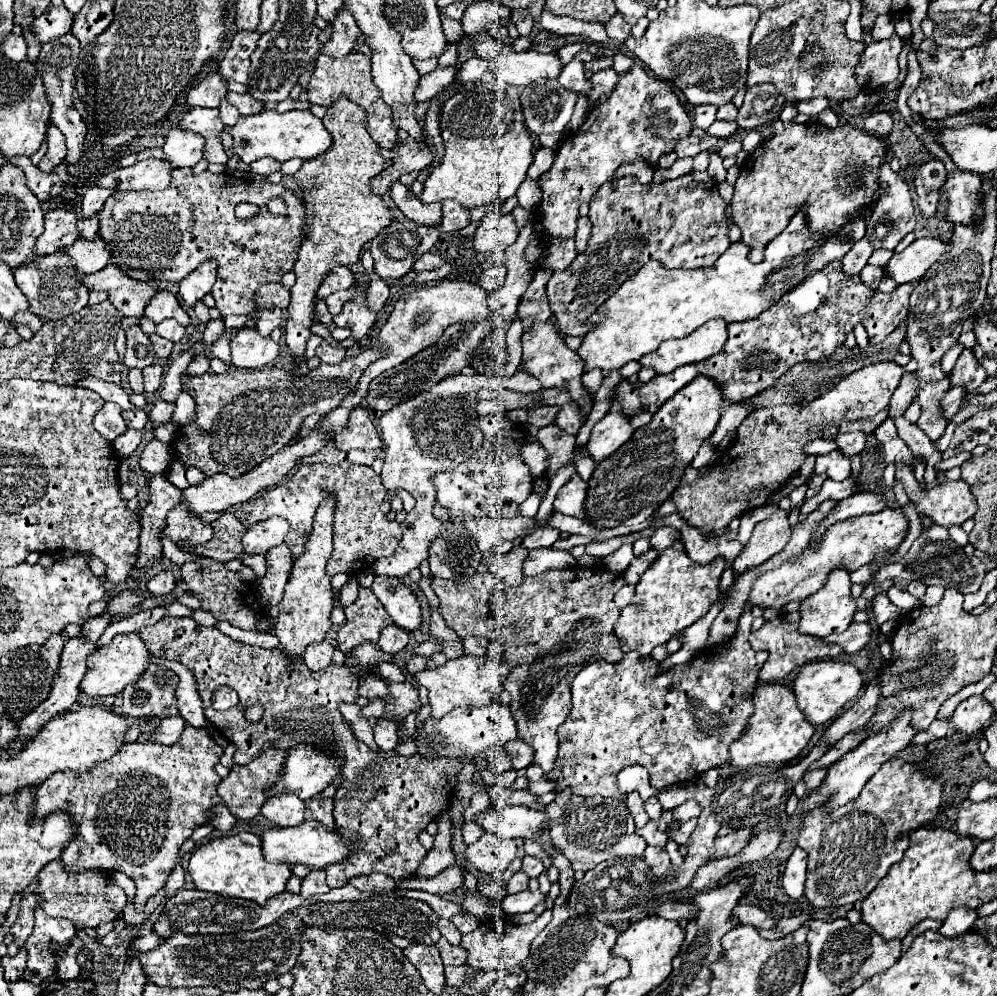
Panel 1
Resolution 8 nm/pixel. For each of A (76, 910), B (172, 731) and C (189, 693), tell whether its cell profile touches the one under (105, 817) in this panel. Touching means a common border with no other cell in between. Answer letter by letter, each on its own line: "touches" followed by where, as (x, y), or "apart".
A: touches (75, 871)
B: touches (173, 742)
C: touches (194, 727)

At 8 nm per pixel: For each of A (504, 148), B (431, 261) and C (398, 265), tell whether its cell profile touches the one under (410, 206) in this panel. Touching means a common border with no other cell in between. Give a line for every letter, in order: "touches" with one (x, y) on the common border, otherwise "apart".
A: touches (427, 203)
B: apart
C: touches (420, 223)

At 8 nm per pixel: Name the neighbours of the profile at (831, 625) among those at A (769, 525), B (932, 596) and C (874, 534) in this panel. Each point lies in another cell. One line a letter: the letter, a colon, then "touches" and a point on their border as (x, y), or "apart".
A: apart
B: apart
C: touches (826, 581)

